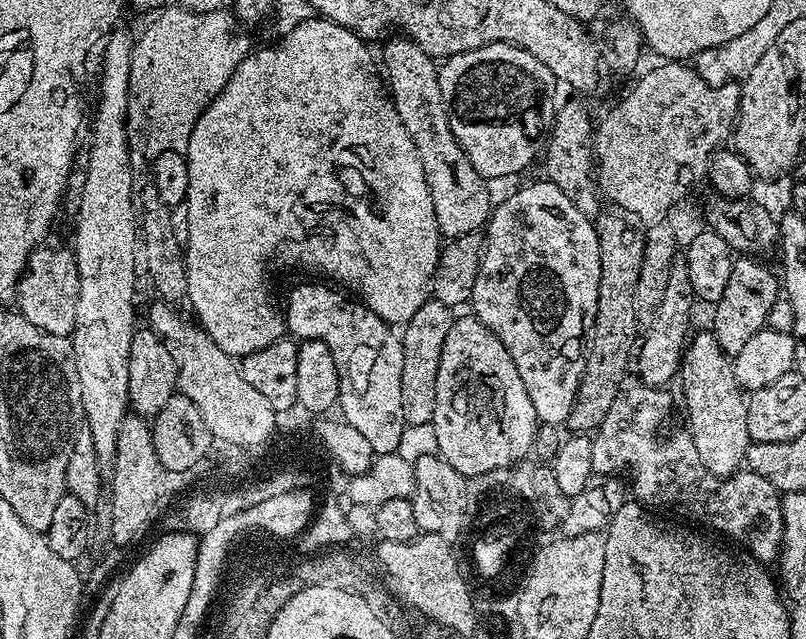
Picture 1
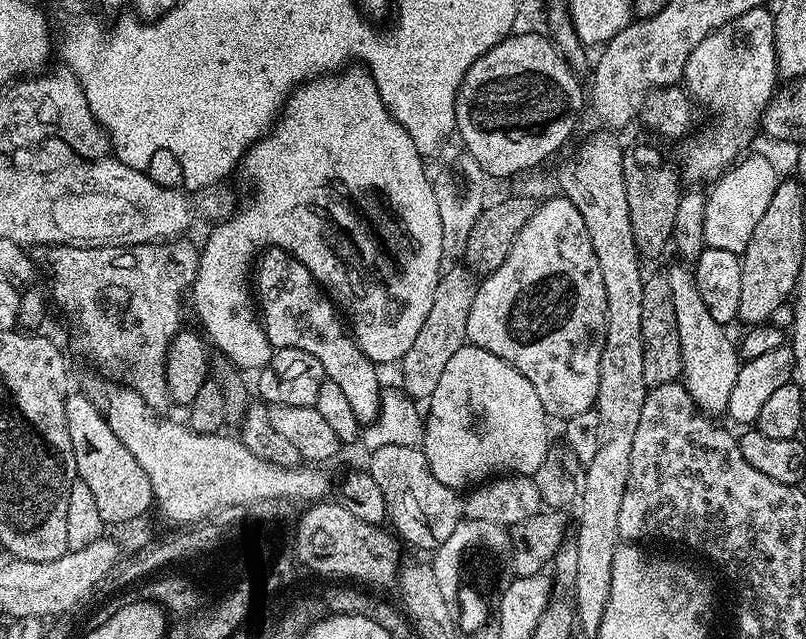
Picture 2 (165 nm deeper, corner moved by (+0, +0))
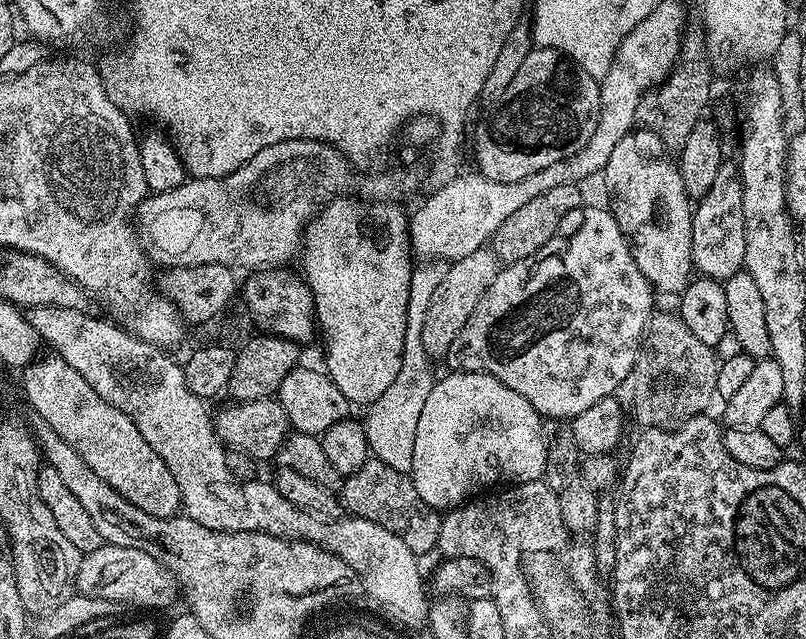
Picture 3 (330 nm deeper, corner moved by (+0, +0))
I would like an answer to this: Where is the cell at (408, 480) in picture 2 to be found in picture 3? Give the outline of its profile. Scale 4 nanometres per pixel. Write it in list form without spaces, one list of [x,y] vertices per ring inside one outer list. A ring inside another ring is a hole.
[[[369,458],[362,470],[343,477],[343,488],[342,504],[351,515],[378,522],[378,526],[386,526],[386,530],[401,536],[417,557],[436,548],[441,513],[422,500],[422,494],[418,494],[414,488],[411,475],[392,469],[386,462]]]

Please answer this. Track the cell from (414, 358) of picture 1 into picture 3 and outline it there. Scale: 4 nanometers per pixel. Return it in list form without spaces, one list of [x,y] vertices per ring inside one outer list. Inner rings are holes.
[[[485,246],[474,250],[474,254],[466,254],[466,258],[451,261],[447,268],[438,285],[438,290],[434,293],[434,298],[430,301],[426,318],[423,319],[422,341],[426,354],[432,358],[447,357],[454,338],[458,338],[470,314],[474,314],[474,306],[478,306],[478,302],[484,297],[485,290],[494,282],[498,261],[491,247]]]

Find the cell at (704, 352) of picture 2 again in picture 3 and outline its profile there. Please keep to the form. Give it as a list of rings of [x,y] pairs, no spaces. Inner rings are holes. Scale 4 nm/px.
[[[630,134],[614,146],[602,173],[612,199],[610,211],[630,241],[632,257],[638,270],[657,293],[679,294],[692,283],[692,213],[693,201],[682,186],[682,174],[675,163],[659,160],[648,153],[648,144],[637,134]]]

